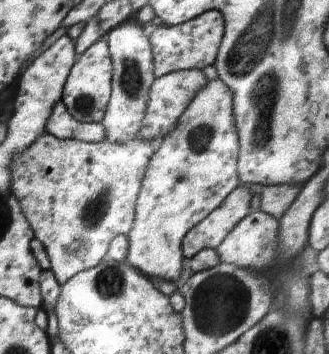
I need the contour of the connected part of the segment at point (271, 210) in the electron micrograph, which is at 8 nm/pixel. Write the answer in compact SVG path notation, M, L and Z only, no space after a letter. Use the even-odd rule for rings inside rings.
M249 184L247 186L250 188L252 196L261 194L260 210L276 219L280 219L287 212L302 189L301 185L292 184L264 186Z

